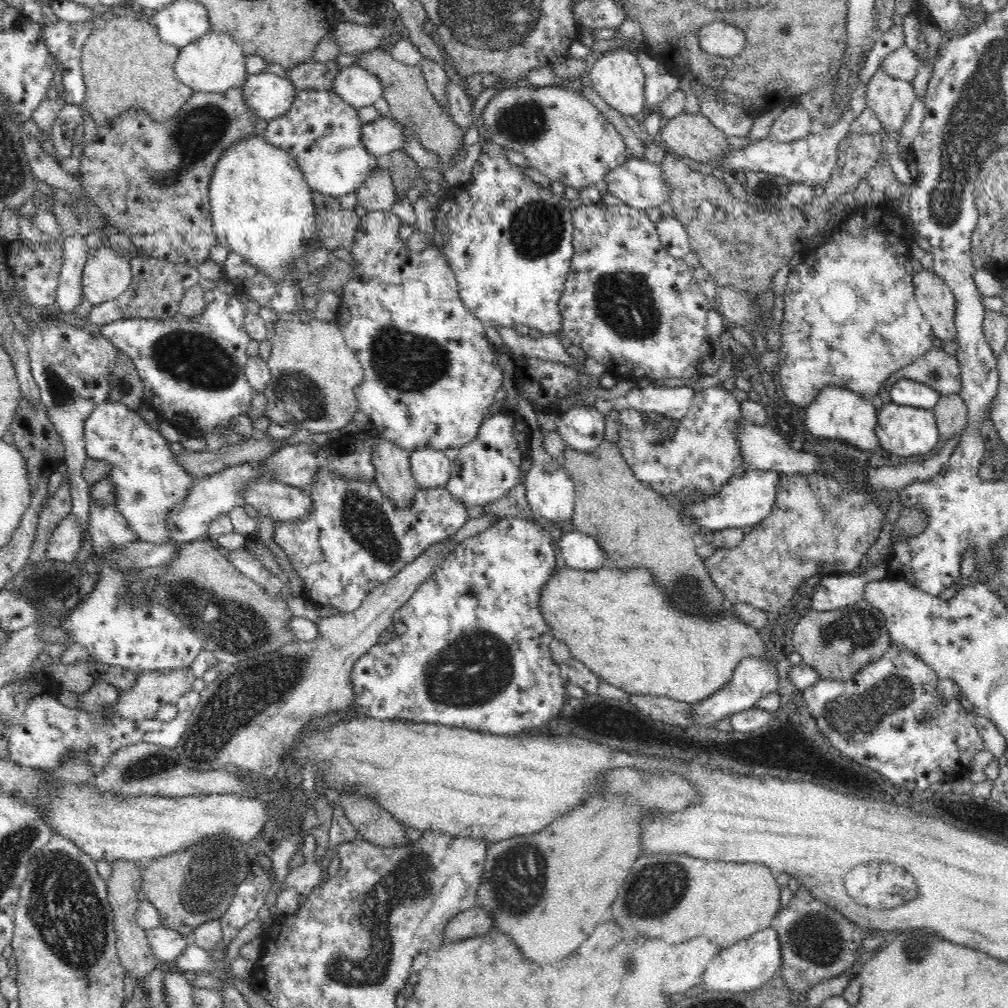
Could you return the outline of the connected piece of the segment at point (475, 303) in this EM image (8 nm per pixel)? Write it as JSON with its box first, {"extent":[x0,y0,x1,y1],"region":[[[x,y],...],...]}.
{"extent":[432,140,574,335],"region":[[[482,140],[482,148],[478,160],[472,169],[472,178],[467,183],[466,190],[460,190],[461,196],[457,198],[444,198],[442,208],[435,209],[435,232],[432,244],[443,251],[447,258],[448,266],[451,267],[458,281],[460,298],[477,318],[485,325],[506,326],[508,328],[517,325],[525,325],[537,334],[560,335],[562,334],[562,317],[559,311],[559,300],[564,290],[564,283],[571,270],[571,260],[574,254],[573,247],[573,209],[567,201],[552,194],[550,188],[543,188],[536,184],[522,172],[522,168],[513,163],[508,163],[502,146],[489,140]]]}

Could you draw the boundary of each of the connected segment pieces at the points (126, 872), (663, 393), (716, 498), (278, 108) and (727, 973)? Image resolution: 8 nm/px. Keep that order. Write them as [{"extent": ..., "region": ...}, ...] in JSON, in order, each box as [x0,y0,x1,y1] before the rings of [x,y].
[{"extent":[105,859,158,984],"region":[[[120,859],[119,861],[112,861],[110,863],[112,874],[105,881],[107,884],[107,899],[112,907],[114,917],[113,927],[116,933],[116,948],[119,959],[124,970],[136,979],[137,984],[143,983],[148,973],[151,973],[158,966],[158,962],[149,947],[145,929],[140,928],[138,921],[135,919],[135,912],[140,902],[138,892],[141,890],[142,872],[138,871],[138,868],[134,865],[134,861]]]},{"extent":[624,382,696,420],"region":[[[676,382],[664,386],[625,388],[624,396],[630,408],[643,414],[657,412],[663,418],[668,416],[680,420],[691,405],[696,388],[680,386]]]},{"extent":[684,469,778,531],"region":[[[746,469],[743,475],[732,477],[720,492],[706,496],[700,502],[692,503],[684,498],[684,508],[687,508],[689,523],[696,522],[707,531],[720,531],[726,528],[755,527],[768,517],[778,494],[778,478],[775,470]]]},{"extent":[242,72,296,121],"region":[[[270,72],[249,75],[242,87],[244,101],[257,117],[267,121],[279,118],[291,110],[296,90],[293,83]]]},{"extent":[700,925,783,992],"region":[[[774,925],[740,940],[721,952],[722,954],[716,954],[706,966],[704,982],[700,984],[704,990],[710,990],[710,992],[750,992],[758,990],[765,982],[770,981],[776,974],[780,974],[783,956],[779,936]]]}]

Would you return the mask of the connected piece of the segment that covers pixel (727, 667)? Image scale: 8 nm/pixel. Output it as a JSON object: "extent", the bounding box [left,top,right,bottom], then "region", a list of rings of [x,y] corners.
{"extent":[539,566,766,704],"region":[[[604,566],[594,570],[580,570],[564,567],[559,570],[556,569],[549,579],[549,582],[546,582],[546,586],[544,586],[544,590],[542,590],[539,607],[543,619],[548,626],[552,627],[554,637],[568,643],[570,649],[568,636],[572,636],[571,658],[582,662],[586,669],[590,669],[596,676],[600,676],[600,679],[612,684],[612,686],[621,688],[629,695],[649,694],[650,696],[663,696],[688,704],[696,704],[696,702],[700,702],[718,692],[732,678],[735,668],[744,658],[766,658],[766,645],[762,640],[761,631],[756,630],[749,624],[740,622],[734,614],[728,614],[726,618],[722,616],[720,620],[704,620],[704,618],[698,618],[698,616],[678,612],[676,608],[672,608],[666,602],[666,594],[654,584],[654,578],[650,576],[650,571],[647,568],[611,569]]]}

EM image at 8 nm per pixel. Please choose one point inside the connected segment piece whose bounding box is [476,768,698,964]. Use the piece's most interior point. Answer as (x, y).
(546, 891)

